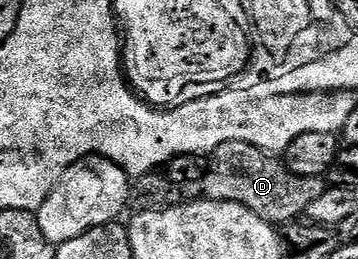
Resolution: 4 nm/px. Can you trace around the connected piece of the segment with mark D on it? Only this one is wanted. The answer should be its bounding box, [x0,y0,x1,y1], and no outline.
[200,141,327,227]

